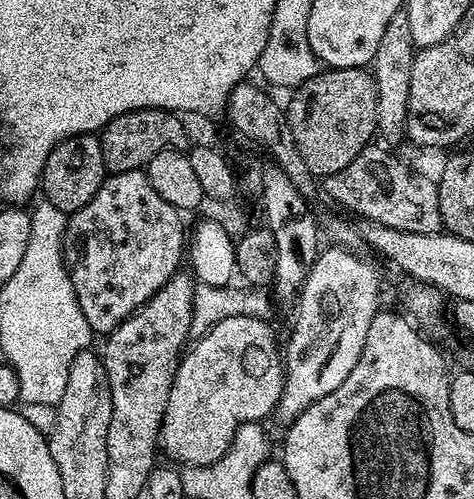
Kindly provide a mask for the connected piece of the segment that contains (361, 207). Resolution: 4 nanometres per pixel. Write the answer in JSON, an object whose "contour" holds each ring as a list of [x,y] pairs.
{"contour":[[[366,147],[348,165],[344,165],[344,169],[325,176],[327,193],[358,219],[380,221],[380,225],[408,233],[427,235],[442,231],[437,182],[433,178],[429,179],[422,171],[413,171],[404,160],[385,151],[390,149],[382,147]]]}

